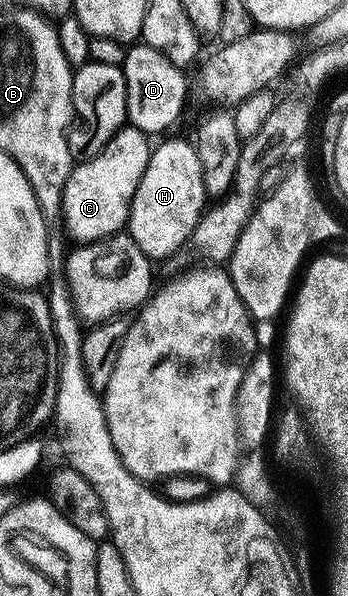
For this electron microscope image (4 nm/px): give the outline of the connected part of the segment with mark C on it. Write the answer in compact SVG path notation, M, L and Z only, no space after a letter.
M124 124L110 139L98 154L76 161L71 167L71 174L63 186L61 201L63 201L63 222L73 237L80 241L94 241L122 231L127 224L127 217L131 215L131 201L137 192L137 184L149 164L153 146L148 135L130 124Z

